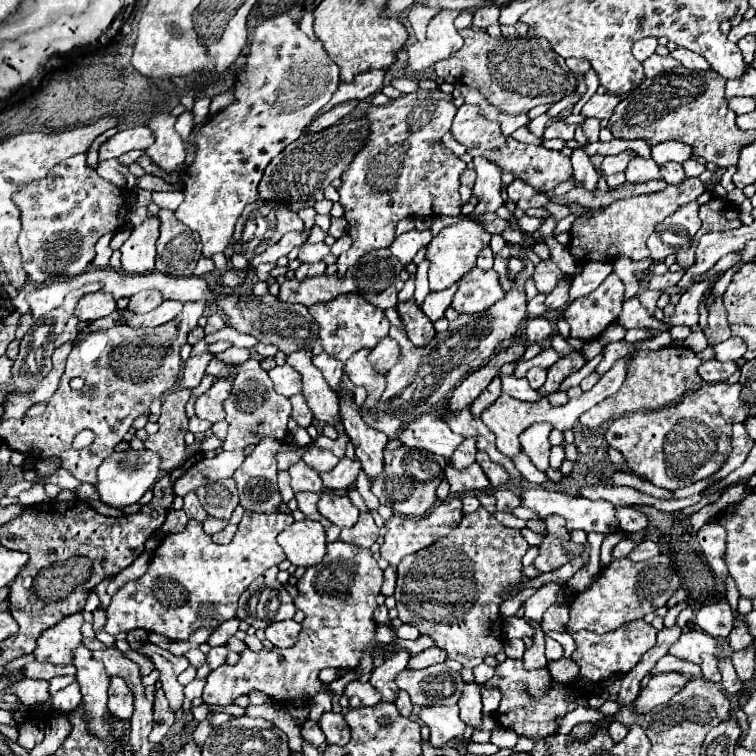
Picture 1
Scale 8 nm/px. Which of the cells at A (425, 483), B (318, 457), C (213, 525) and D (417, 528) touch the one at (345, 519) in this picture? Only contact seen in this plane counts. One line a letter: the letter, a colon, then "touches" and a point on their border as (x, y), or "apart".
A: apart
B: apart
C: apart
D: apart

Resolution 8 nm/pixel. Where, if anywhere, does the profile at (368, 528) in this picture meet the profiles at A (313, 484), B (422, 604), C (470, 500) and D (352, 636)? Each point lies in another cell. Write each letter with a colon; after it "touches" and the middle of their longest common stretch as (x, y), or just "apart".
A: apart
B: apart
C: apart
D: touches (354, 545)

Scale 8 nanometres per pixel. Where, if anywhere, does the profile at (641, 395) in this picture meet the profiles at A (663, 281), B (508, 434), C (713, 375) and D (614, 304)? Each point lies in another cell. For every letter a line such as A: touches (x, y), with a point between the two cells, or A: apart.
A: apart
B: touches (611, 394)
C: touches (700, 365)
D: apart

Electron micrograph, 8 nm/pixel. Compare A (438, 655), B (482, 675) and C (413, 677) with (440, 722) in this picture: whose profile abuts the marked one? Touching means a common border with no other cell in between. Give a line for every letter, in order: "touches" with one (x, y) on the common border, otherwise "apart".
A: apart
B: apart
C: touches (439, 705)

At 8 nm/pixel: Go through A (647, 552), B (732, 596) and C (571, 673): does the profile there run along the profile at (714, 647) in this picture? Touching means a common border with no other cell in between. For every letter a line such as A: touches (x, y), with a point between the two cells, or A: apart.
A: apart
B: apart
C: apart

